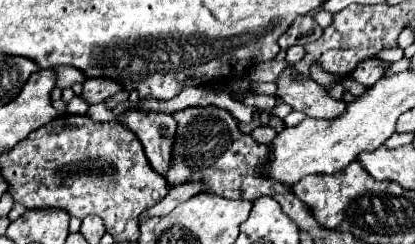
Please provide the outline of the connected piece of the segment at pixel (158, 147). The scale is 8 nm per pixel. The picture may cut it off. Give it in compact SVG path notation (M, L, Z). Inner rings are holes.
M127 110L119 114L117 120L141 140L145 156L149 158L153 170L165 176L165 166L169 166L169 150L175 134L173 116L163 112Z

